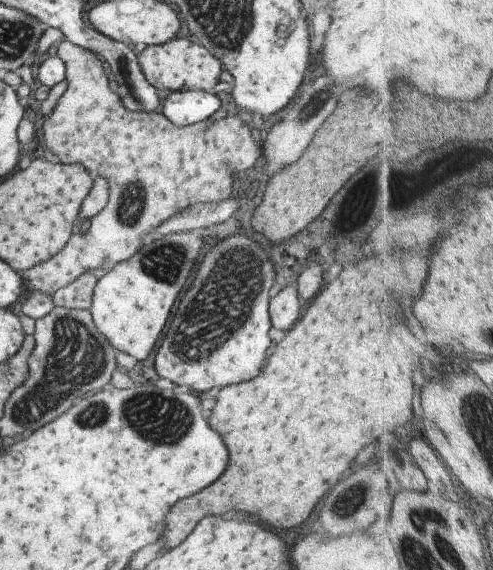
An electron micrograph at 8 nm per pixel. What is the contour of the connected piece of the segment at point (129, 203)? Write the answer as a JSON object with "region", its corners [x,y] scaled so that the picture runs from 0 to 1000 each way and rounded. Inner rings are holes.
{"region":[[[128,68],[116,81],[114,98],[128,107],[136,154],[89,204],[83,246],[99,260],[99,267],[108,267],[120,277],[120,284],[160,284],[181,305],[217,312],[213,319],[221,347],[213,365],[183,382],[181,400],[170,412],[148,412],[152,418],[140,418],[108,453],[97,453],[41,479],[49,495],[45,530],[59,511],[77,509],[108,516],[118,505],[150,493],[162,481],[189,475],[205,484],[241,458],[258,456],[296,428],[292,418],[296,407],[306,404],[306,386],[327,389],[369,365],[394,358],[448,354],[465,347],[479,333],[483,318],[477,314],[489,312],[501,302],[509,304],[523,288],[529,261],[509,240],[501,223],[503,212],[487,204],[416,209],[389,219],[361,223],[347,218],[329,198],[294,191],[256,191],[241,170],[217,153],[223,132],[213,112],[187,91]]]}

